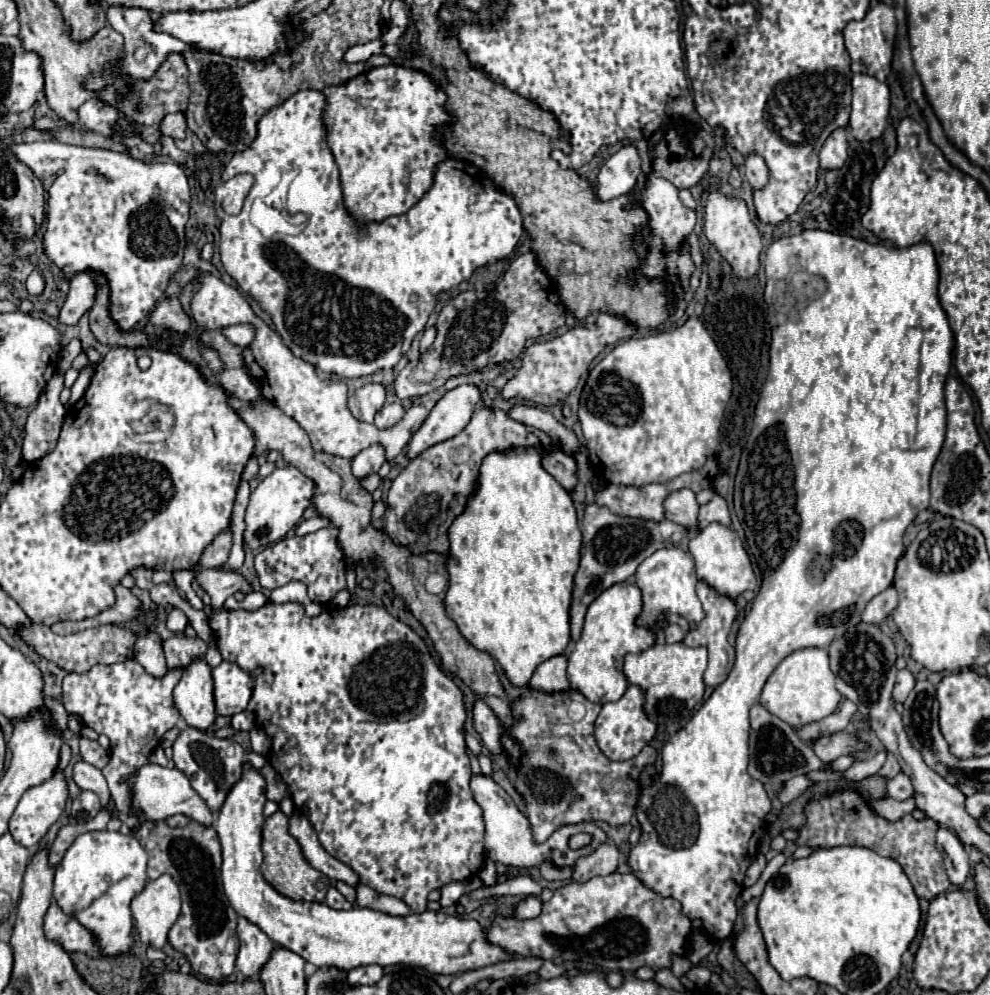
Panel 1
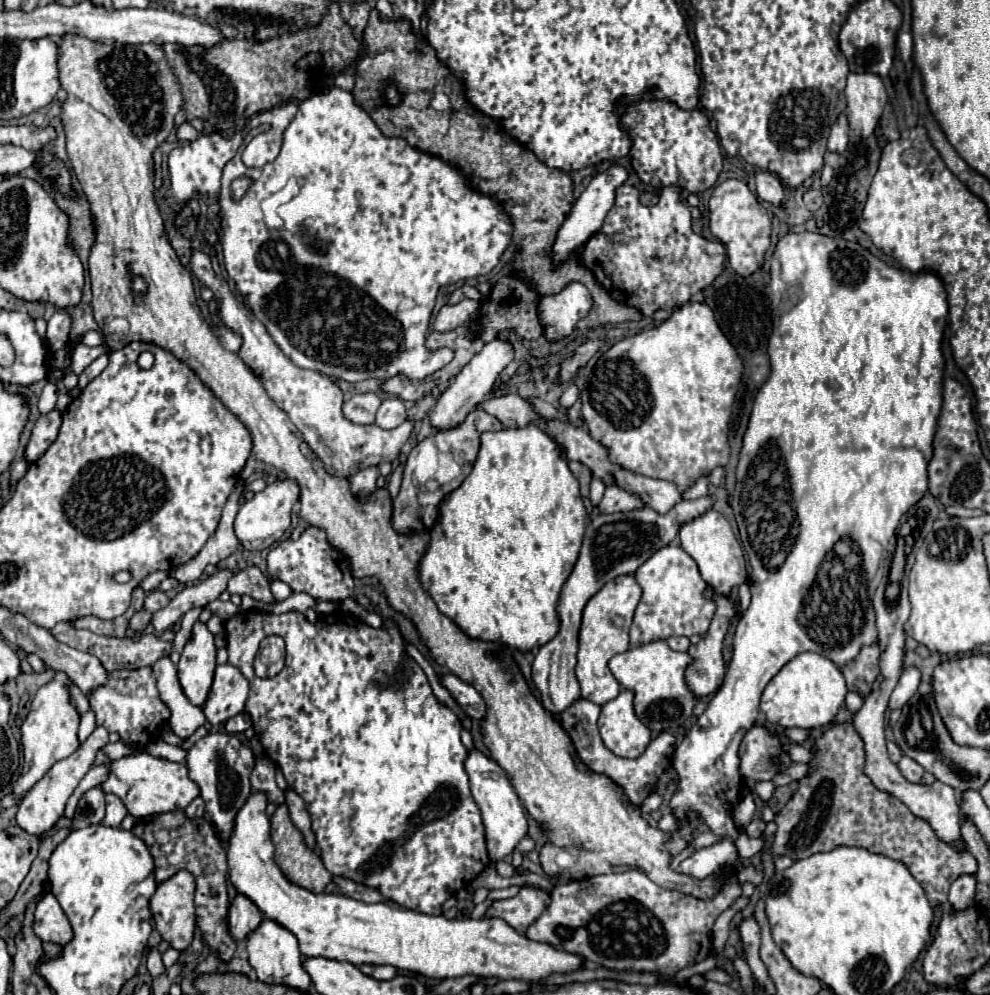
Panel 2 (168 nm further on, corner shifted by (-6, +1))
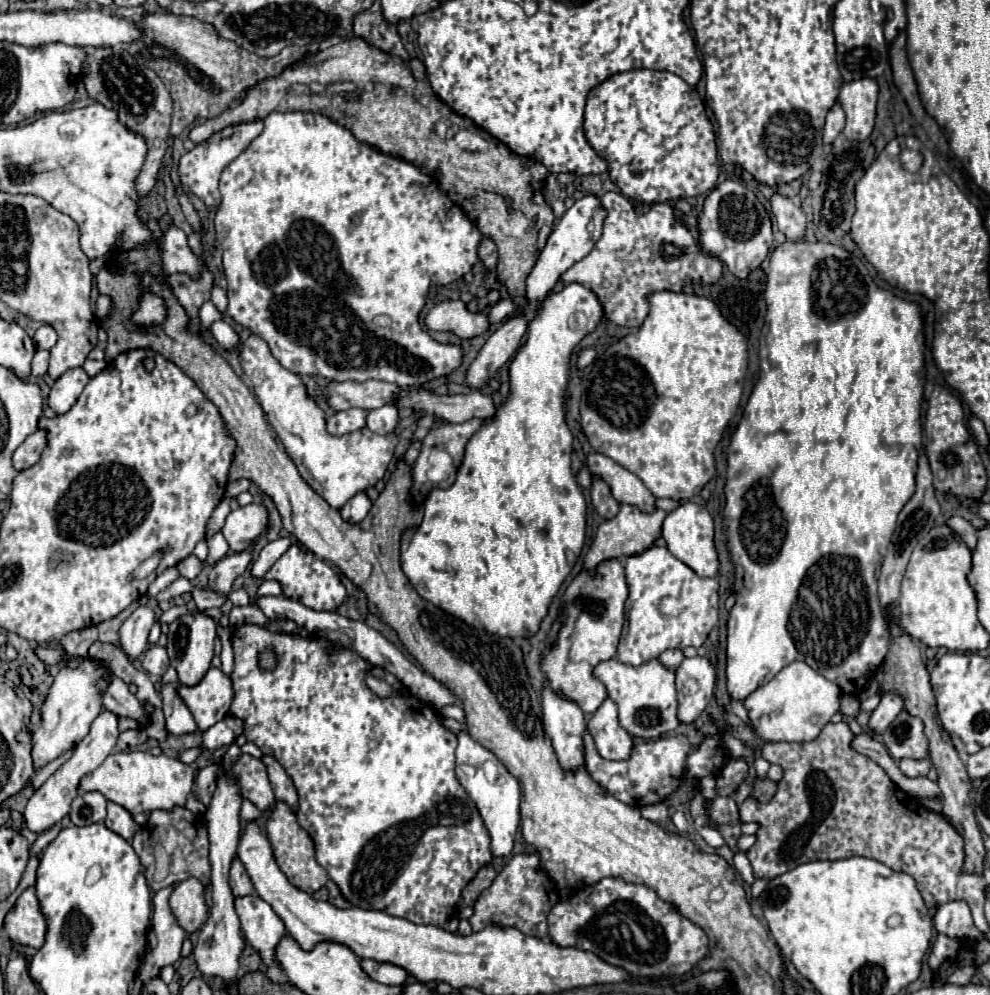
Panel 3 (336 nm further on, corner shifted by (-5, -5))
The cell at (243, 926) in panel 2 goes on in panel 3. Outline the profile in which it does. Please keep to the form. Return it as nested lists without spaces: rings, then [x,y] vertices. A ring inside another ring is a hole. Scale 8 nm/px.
[[[233,858],[233,864],[231,864],[229,884],[231,884],[231,890],[233,890],[235,898],[243,898],[243,896],[253,896],[255,894],[255,888],[251,884],[251,880],[249,880],[243,864],[239,864],[237,858]]]

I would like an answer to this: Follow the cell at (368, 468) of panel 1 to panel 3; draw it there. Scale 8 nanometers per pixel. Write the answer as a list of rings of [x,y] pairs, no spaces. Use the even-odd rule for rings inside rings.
[[[357,492],[357,494],[343,506],[341,516],[343,516],[343,520],[347,520],[347,522],[351,522],[351,524],[357,524],[357,522],[361,522],[361,520],[367,516],[369,508],[371,508],[369,496],[367,496],[365,492]]]

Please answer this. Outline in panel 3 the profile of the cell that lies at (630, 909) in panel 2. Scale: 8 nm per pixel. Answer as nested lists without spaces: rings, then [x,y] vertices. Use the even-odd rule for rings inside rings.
[[[603,878],[601,882],[577,892],[577,898],[559,900],[547,916],[549,940],[561,948],[577,946],[579,950],[593,952],[603,962],[625,968],[631,976],[643,978],[663,978],[663,976],[683,976],[691,972],[699,960],[707,954],[707,934],[701,926],[685,918],[673,904],[661,900],[657,892],[645,884],[631,884],[623,878]]]

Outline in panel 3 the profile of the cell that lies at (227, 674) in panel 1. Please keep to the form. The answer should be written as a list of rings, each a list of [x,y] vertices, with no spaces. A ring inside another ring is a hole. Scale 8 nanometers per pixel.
[[[211,668],[195,688],[179,686],[179,696],[191,710],[199,730],[205,732],[229,714],[235,692],[231,678],[221,668]]]

